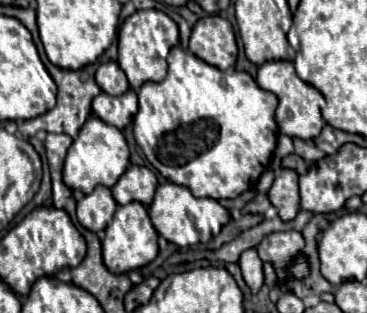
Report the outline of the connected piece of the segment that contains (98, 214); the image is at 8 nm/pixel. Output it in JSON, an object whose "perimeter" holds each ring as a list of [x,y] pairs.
{"perimeter":[[[97,186],[91,194],[83,196],[77,202],[77,220],[83,228],[91,232],[101,232],[111,222],[115,208],[117,202],[111,196],[111,190],[105,186]]]}

